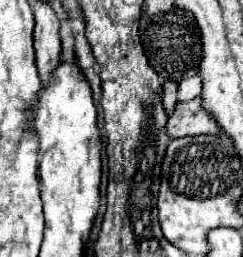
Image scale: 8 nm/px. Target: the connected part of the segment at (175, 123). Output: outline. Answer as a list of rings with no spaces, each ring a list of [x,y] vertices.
[[[194,98],[192,102],[178,102],[166,122],[166,134],[170,138],[218,134],[218,132],[220,132],[218,124],[210,118],[208,112],[202,110],[200,98]]]

